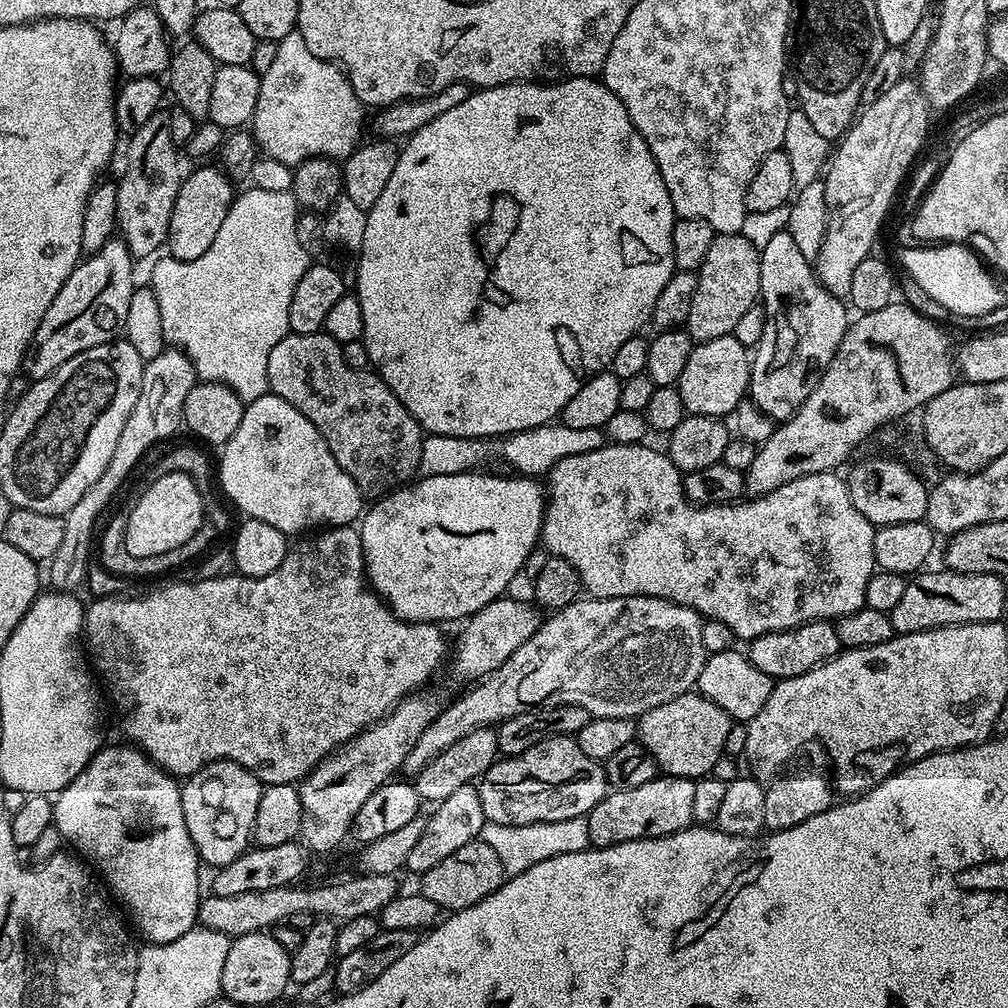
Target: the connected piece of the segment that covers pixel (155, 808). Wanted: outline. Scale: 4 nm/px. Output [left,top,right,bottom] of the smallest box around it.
[52,742,202,944]

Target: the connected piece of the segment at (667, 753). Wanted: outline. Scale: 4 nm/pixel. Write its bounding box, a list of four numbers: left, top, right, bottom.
[638,691,732,780]

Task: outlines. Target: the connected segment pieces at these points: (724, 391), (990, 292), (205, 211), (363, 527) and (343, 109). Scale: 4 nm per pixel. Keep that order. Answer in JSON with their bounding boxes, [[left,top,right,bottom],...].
[[678,335,752,418],[896,242,1004,319],[166,166,234,262],[358,470,546,625],[250,31,365,166]]

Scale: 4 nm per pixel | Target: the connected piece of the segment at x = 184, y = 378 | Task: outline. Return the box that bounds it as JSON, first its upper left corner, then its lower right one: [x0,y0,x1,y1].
[46,347,198,593]

